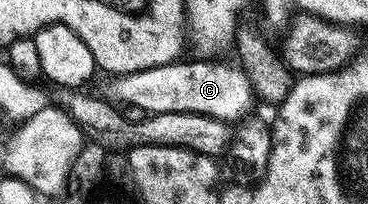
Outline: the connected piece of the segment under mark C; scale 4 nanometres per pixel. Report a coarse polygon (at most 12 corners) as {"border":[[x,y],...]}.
{"border":[[228,63],[104,73],[95,94],[147,113],[249,114],[247,73]]}

